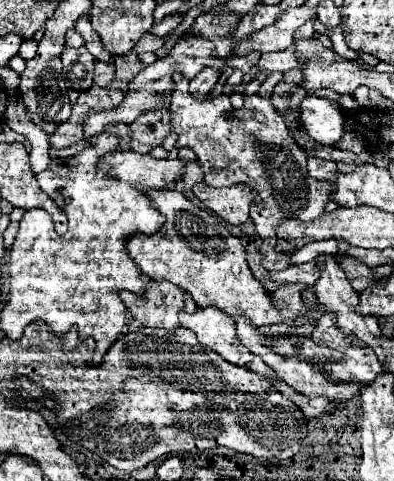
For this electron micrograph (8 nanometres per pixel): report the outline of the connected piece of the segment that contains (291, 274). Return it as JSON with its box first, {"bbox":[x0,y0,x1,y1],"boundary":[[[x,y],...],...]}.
{"bbox":[268,261,318,287],"boundary":[[[314,261],[302,263],[302,265],[290,265],[290,267],[282,269],[282,275],[268,273],[270,281],[276,281],[276,283],[302,283],[306,287],[312,287],[316,277],[318,277],[318,269],[316,269]]]}

